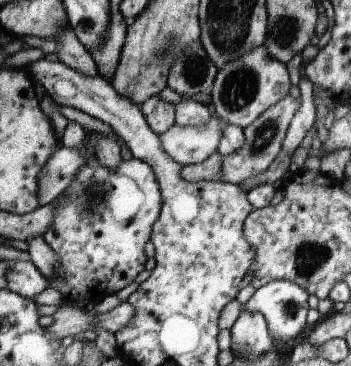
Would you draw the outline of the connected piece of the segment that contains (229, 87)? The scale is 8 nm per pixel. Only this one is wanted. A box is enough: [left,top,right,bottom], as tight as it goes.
[210,45,290,129]

